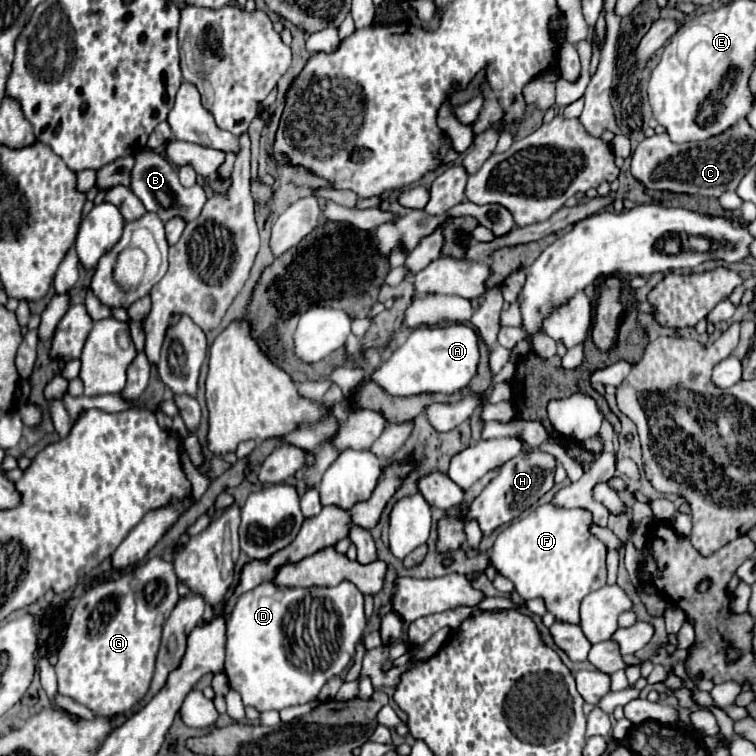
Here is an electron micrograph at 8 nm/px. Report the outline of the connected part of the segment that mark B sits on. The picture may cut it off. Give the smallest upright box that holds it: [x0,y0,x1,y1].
[130,147,206,221]

